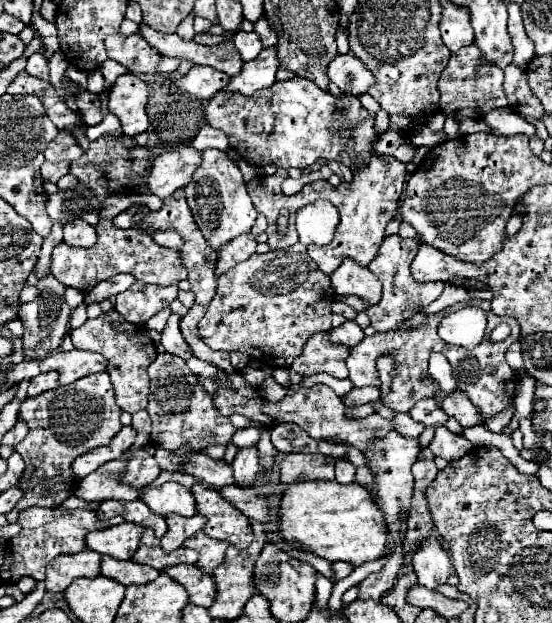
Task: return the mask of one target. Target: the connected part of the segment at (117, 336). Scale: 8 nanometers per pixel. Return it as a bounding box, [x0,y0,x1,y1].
[71,310,157,414]

